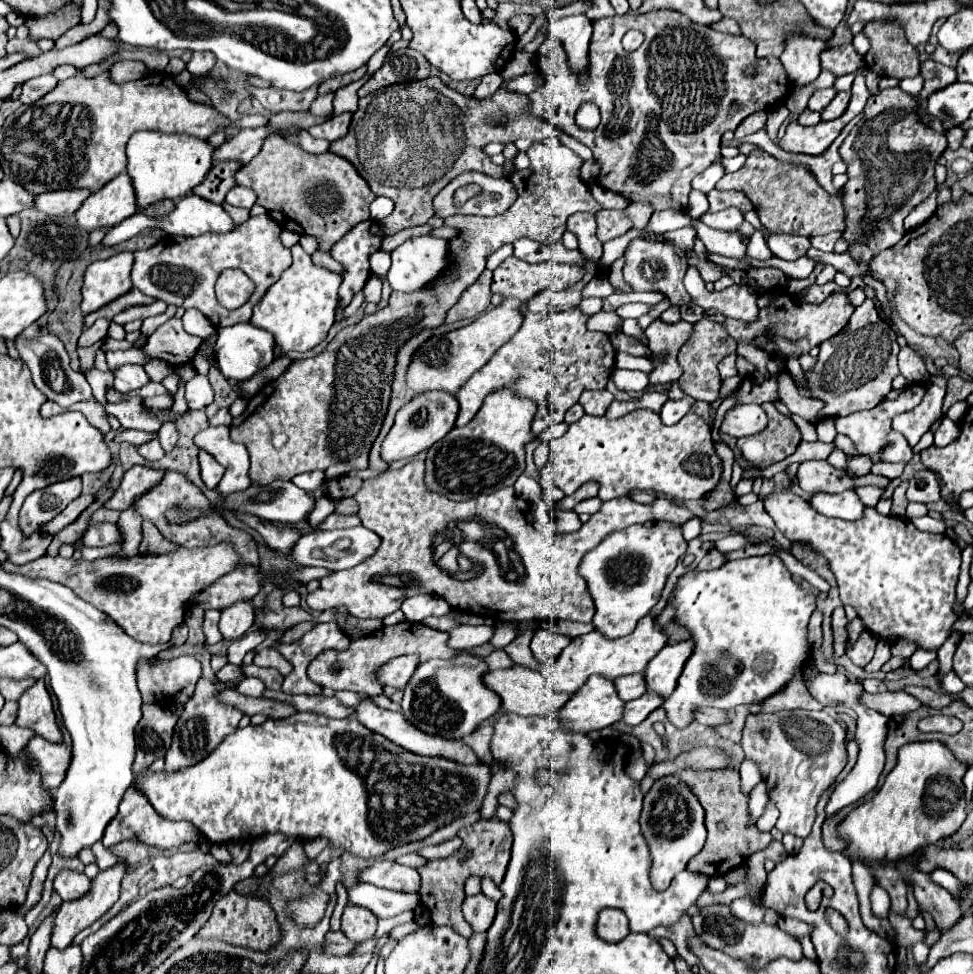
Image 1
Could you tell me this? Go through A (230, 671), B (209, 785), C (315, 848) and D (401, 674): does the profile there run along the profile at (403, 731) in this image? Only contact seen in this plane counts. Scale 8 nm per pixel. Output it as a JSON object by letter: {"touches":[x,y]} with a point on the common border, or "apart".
{"A":"apart","B":{"touches":[408,749]},"C":"apart","D":"apart"}

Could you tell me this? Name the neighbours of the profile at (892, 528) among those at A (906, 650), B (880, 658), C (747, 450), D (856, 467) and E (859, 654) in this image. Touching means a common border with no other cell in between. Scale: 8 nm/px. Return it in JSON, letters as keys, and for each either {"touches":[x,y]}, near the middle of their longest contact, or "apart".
{"A":{"touches":[905,640]},"B":{"touches":[884,639]},"C":"apart","D":"apart","E":{"touches":[871,633]}}

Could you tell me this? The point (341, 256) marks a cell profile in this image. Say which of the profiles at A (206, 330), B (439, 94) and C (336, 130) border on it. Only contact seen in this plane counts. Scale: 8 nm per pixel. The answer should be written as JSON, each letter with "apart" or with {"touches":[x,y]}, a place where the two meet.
{"A":"apart","B":{"touches":[379,228]},"C":"apart"}

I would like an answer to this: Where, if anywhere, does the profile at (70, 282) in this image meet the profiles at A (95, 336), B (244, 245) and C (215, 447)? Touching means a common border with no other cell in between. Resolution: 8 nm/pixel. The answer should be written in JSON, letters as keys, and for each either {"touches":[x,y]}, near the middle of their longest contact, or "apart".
{"A":{"touches":[79,337]},"B":{"touches":[147,248]},"C":"apart"}

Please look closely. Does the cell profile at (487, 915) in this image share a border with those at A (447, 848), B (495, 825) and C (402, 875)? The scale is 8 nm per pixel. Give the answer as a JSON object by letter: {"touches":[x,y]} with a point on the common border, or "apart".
{"A":"apart","B":{"touches":[464,916]},"C":"apart"}

